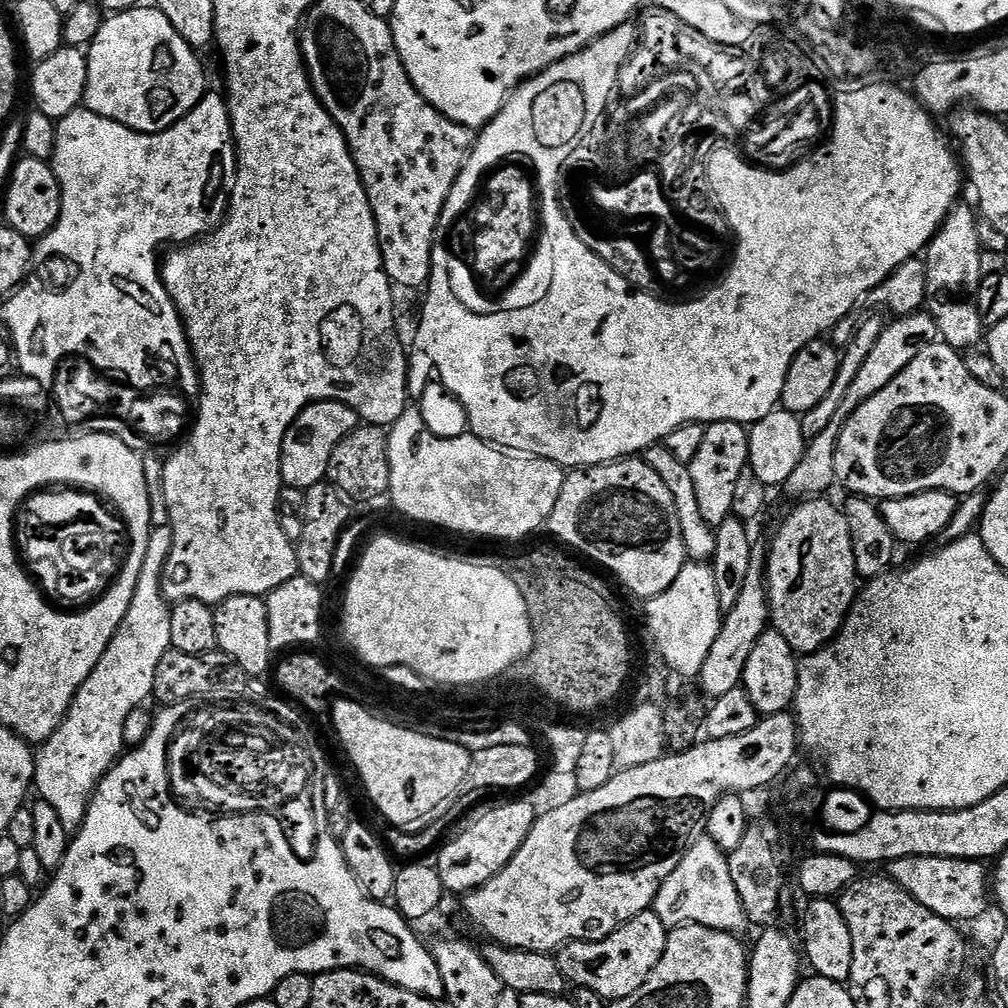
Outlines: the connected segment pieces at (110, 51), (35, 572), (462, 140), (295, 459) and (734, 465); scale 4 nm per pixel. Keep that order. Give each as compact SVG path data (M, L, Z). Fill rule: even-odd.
M137 6L126 12L118 12L107 17L108 21L96 32L92 45L86 48L88 57L88 77L84 87L83 103L89 112L102 118L110 118L135 132L165 132L190 110L200 105L206 94L204 88L204 68L197 53L170 26L170 18L155 6Z
M69 482L64 485L51 483L29 488L25 497L13 505L9 517L9 543L16 568L20 568L20 573L39 595L40 601L59 615L91 611L99 598L103 594L108 595L118 583L124 561L120 558L120 544L116 544L118 540L108 540L108 536L120 536L116 532L108 532L112 522L92 524L92 528L100 528L100 540L92 540L92 528L84 528L84 524L88 524L88 512L84 512L84 508L92 508L92 504L84 504L84 496L88 496L88 500L96 500L96 504L104 508L104 500L100 500L100 496L92 496L92 492L76 492ZM48 544L76 544L76 548L48 548ZM108 544L116 544L116 548L112 548L112 560L108 560Z
M388 52L388 56L396 64L396 80L380 80L380 88L356 88L356 96L360 96L356 108L348 108L348 112L331 108L328 113L342 130L352 161L360 171L360 181L364 183L368 205L376 219L384 273L397 289L423 289L432 275L432 245L445 213L444 202L456 184L461 165L472 151L474 132L465 124L455 124L446 118L413 86L398 53Z
M318 400L305 406L286 430L280 447L281 481L289 488L301 490L321 483L328 475L330 454L334 454L334 446L338 446L338 442L342 442L342 438L349 436L357 427L356 412L337 400Z
M717 420L704 429L702 444L692 462L688 464L693 476L694 493L702 518L711 526L719 526L733 515L734 486L738 476L748 467L748 428L729 420Z

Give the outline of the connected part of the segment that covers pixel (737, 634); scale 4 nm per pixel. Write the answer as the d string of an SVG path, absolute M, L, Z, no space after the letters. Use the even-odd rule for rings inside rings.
M760 542L753 543L750 568L746 570L746 580L732 608L723 613L720 633L714 638L714 646L706 654L706 662L698 677L699 691L705 697L715 698L729 690L741 687L746 670L746 658L758 642L758 638L770 624L768 611L768 590L766 587L766 548Z

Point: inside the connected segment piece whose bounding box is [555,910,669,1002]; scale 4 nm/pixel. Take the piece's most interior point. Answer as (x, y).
(612, 967)

